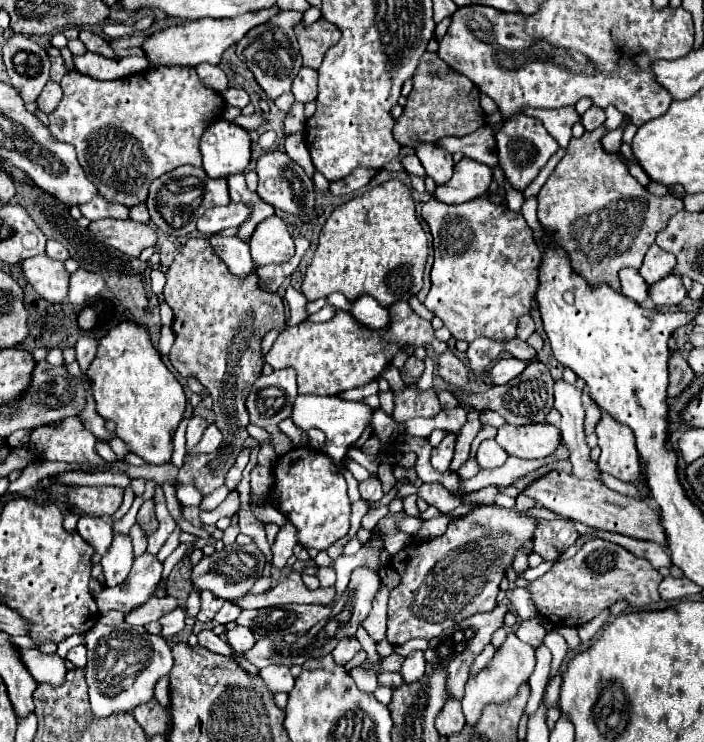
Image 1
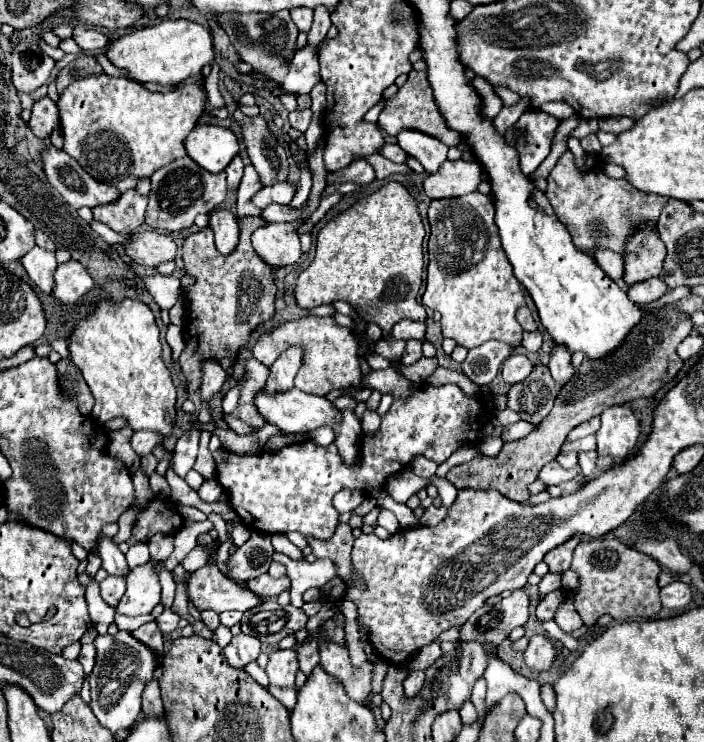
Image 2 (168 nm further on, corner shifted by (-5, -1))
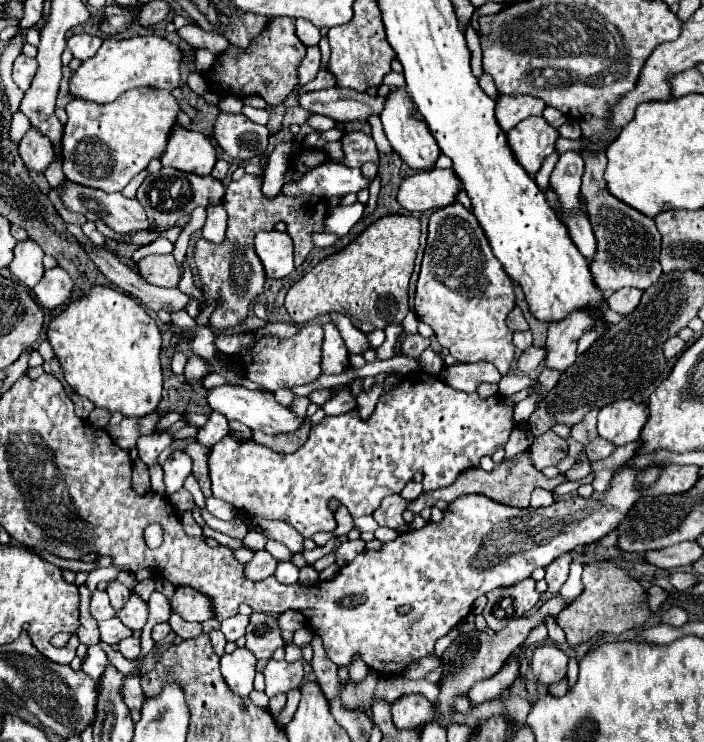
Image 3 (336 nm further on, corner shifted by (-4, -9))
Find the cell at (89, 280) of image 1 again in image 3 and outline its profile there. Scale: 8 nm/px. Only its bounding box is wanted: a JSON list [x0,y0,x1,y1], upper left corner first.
[33,266,75,310]

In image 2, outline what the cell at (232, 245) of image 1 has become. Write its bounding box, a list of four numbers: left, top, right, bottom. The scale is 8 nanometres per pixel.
[208,208,238,254]

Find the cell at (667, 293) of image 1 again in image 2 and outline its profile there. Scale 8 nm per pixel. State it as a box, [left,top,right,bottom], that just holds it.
[626,278,668,304]

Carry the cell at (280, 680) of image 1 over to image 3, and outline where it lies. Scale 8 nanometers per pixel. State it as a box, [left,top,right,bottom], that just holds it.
[263,660,303,698]

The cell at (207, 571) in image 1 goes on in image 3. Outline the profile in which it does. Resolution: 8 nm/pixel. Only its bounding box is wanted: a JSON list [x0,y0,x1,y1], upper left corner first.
[245,550,277,580]

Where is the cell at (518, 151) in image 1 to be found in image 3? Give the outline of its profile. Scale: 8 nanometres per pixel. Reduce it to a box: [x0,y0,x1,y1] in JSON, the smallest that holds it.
[507,116,559,176]

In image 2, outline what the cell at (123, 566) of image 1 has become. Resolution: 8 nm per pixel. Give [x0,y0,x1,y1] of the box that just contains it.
[100,576,126,608]

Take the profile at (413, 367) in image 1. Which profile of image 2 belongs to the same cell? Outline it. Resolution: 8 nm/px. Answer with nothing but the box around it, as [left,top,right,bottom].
[400,340,422,366]

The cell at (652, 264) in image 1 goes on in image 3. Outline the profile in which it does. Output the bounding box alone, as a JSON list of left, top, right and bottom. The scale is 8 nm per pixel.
[581,152,661,296]

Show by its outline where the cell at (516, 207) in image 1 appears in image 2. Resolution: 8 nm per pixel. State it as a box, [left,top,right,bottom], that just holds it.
[494,98,532,134]

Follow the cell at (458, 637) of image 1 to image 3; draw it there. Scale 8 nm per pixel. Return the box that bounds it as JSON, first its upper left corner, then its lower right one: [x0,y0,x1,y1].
[483,580,539,630]

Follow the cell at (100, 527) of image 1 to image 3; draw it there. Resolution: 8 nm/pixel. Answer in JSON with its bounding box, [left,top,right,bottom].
[107,580,131,610]

